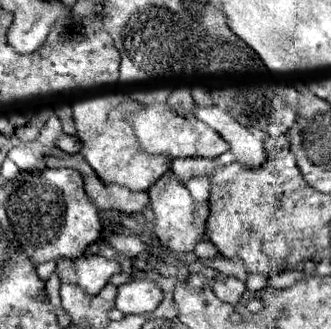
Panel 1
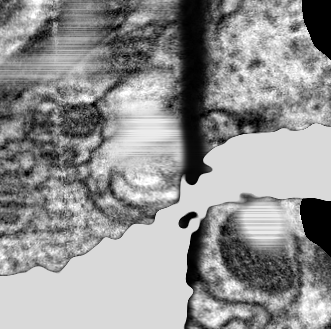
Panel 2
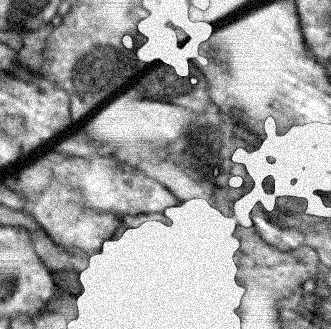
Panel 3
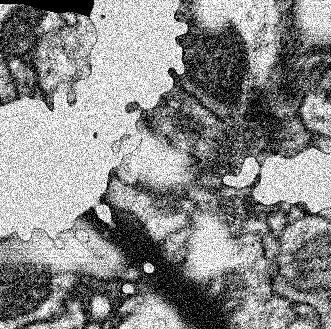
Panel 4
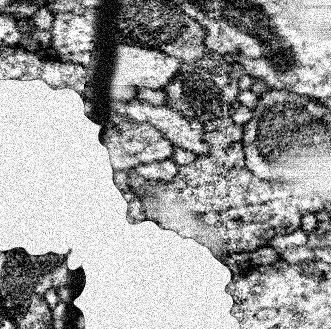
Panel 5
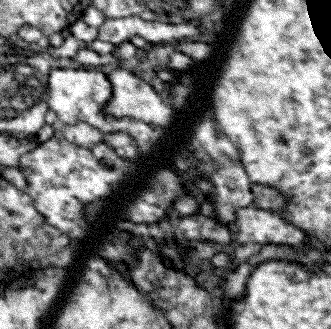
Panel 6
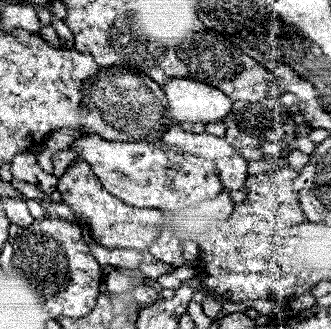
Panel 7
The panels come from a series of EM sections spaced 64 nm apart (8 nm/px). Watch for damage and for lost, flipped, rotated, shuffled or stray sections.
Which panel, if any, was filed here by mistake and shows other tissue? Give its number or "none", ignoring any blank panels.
6

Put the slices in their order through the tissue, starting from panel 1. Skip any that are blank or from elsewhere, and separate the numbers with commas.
1, 3, 5, 7, 2, 4

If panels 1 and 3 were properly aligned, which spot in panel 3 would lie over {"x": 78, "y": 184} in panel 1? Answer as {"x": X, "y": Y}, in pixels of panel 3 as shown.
{"x": 28, "y": 243}

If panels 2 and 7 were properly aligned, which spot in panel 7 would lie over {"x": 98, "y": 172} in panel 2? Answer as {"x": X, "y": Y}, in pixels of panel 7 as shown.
{"x": 232, "y": 169}

